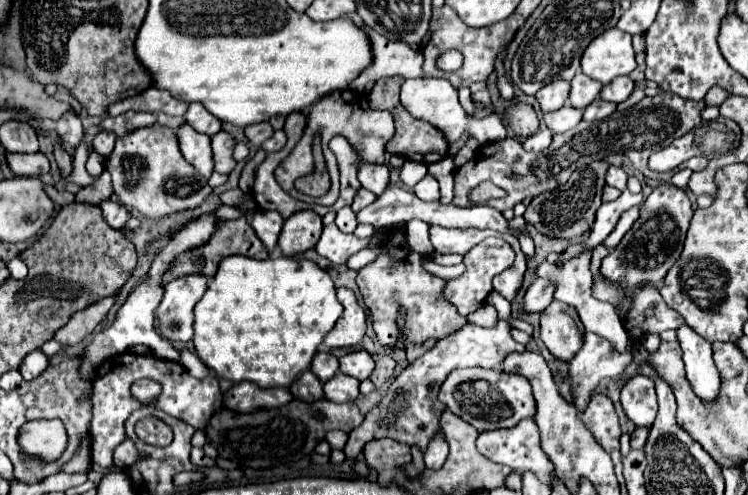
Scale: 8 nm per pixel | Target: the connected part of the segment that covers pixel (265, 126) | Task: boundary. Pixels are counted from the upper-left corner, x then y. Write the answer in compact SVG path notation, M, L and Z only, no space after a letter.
M257 123L257 125L249 125L245 127L245 135L251 141L251 145L261 147L263 141L267 141L273 135L273 127L271 123Z

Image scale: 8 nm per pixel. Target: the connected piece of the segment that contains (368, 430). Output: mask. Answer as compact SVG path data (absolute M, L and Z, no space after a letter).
M499 321L491 329L467 325L459 333L443 339L433 349L423 353L419 359L409 363L393 379L393 383L387 387L381 401L371 411L367 411L363 423L349 433L347 445L343 449L345 455L351 461L355 461L363 453L363 447L369 441L385 439L385 437L395 439L399 443L415 445L425 453L427 445L441 431L441 427L439 427L441 413L447 411L447 407L441 401L437 401L437 393L439 393L439 387L445 381L445 377L453 369L465 369L465 367L487 367L487 369L491 369L491 365L501 365L501 361L505 359L507 353L523 351L525 345L513 341L509 329L511 329L511 325L507 321Z

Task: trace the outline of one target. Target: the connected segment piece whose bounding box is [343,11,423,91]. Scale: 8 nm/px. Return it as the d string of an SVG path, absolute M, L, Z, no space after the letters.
M353 11L353 13L345 13L345 19L353 21L357 27L361 27L371 43L371 53L373 53L373 61L371 65L349 83L351 89L355 91L363 91L363 85L369 81L377 81L381 77L389 77L389 75L403 75L403 77L421 77L423 75L423 55L409 49L405 43L397 43L397 41L387 41L383 39L379 33L375 33L369 25L363 25L363 19Z

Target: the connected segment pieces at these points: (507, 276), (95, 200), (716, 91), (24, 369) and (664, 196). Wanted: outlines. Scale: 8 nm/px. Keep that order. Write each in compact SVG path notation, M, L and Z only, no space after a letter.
M497 233L499 237L503 237L503 239L507 239L507 243L513 247L513 251L517 253L517 257L515 257L515 263L507 269L507 271L503 271L503 273L499 273L497 277L493 277L493 289L499 293L499 295L503 295L507 301L513 301L515 299L515 295L519 293L519 289L521 289L521 285L523 285L523 275L525 275L525 271L527 271L527 257L525 257L525 253L521 251L521 247L519 247L519 241L511 235L511 233Z
M104 169L101 177L91 186L92 190L87 190L88 197L84 197L85 187L82 187L75 195L75 201L79 203L89 203L98 205L102 201L109 199L113 194L112 180L109 172Z
M711 87L705 99L707 99L707 105L721 105L727 97L731 97L731 93L727 93L727 91L719 89L719 87Z
M35 349L31 351L25 359L23 359L23 365L19 367L23 379L35 379L37 375L41 375L45 369L49 367L49 357L41 351L41 349Z
M671 183L657 185L641 205L639 219L633 223L633 227L627 231L621 243L603 259L601 273L629 289L645 281L661 283L661 279L667 275L667 271L683 251L683 241L691 217L693 209L685 189L679 189Z

